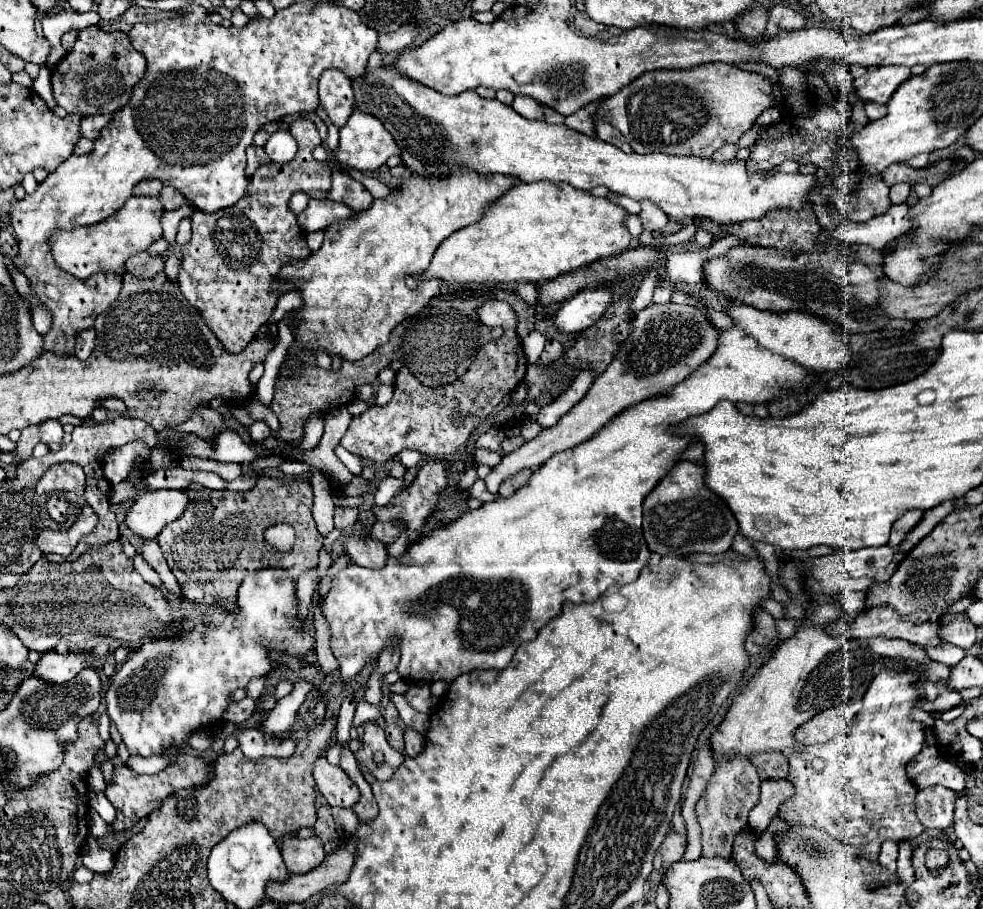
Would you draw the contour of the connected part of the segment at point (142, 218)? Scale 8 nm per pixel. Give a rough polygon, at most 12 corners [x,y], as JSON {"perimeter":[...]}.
{"perimeter":[[156,197],[48,239],[76,279],[120,273],[162,237]]}

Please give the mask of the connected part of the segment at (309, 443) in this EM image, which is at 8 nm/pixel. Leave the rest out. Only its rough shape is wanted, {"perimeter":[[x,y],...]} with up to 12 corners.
{"perimeter":[[324,417],[306,419],[300,449],[318,445],[324,429]]}

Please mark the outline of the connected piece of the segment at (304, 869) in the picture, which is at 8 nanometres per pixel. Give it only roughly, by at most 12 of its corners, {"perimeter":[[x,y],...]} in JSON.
{"perimeter":[[282,839],[290,873],[308,873],[324,859],[322,839]]}

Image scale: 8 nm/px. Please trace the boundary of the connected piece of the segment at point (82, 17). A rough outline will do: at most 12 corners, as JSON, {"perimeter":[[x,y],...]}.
{"perimeter":[[72,9],[44,13],[42,29],[50,41],[46,67],[54,69],[62,57],[60,37],[82,31],[100,21],[96,11]]}

